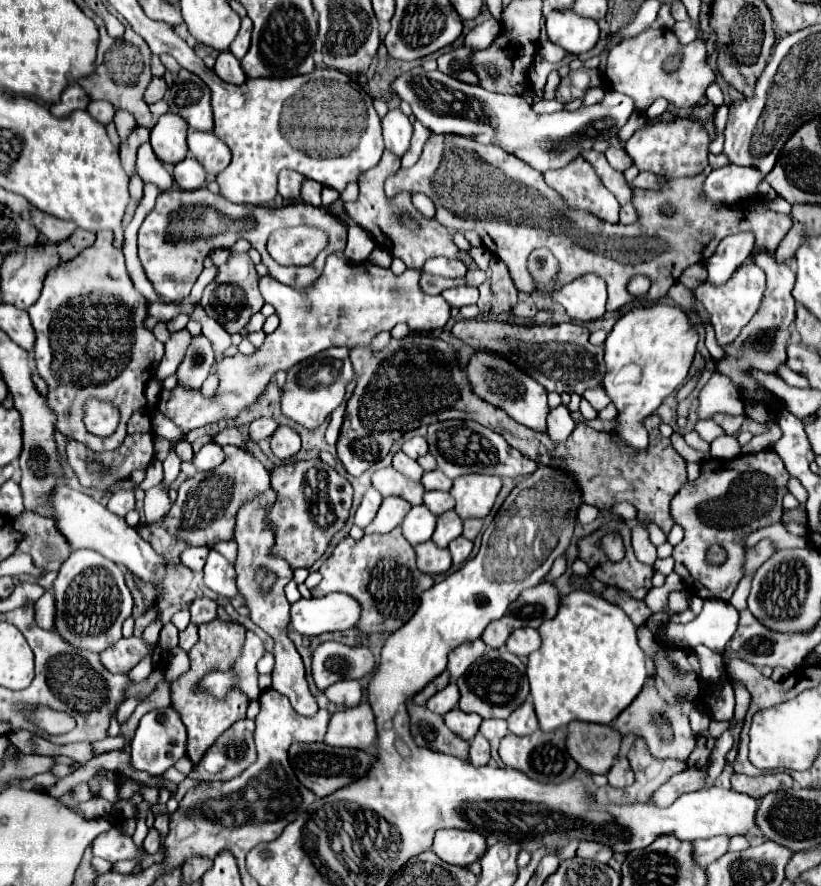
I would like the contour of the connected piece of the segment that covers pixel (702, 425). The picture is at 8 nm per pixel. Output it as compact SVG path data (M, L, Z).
M711 419L697 421L695 429L697 429L697 433L699 433L703 439L707 439L709 443L711 443L715 437L719 437L719 435L725 435L725 431L723 431L723 429L721 429L717 423L713 423Z

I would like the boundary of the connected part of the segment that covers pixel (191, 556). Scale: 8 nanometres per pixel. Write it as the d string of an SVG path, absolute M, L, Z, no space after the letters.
M191 547L191 549L183 551L181 561L183 561L183 565L185 565L185 567L189 567L191 571L201 571L201 569L203 569L203 565L205 565L207 553L209 553L209 549L207 549L207 547Z

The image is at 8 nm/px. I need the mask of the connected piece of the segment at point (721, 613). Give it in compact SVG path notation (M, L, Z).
M707 599L705 605L703 605L703 611L693 621L689 621L689 623L667 623L665 637L667 637L667 643L673 645L673 647L695 649L697 645L707 645L709 649L723 653L727 643L731 641L735 629L737 629L737 621L739 621L739 613L729 601Z

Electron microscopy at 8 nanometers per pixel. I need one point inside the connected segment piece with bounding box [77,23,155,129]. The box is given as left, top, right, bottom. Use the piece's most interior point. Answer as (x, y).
(120, 62)

